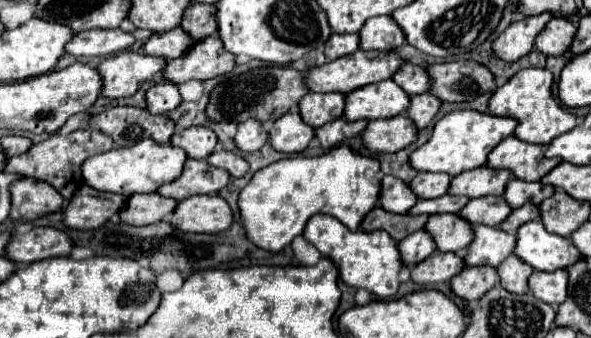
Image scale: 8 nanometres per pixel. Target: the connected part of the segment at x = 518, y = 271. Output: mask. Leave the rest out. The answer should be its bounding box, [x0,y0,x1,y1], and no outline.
[500,254,532,294]

